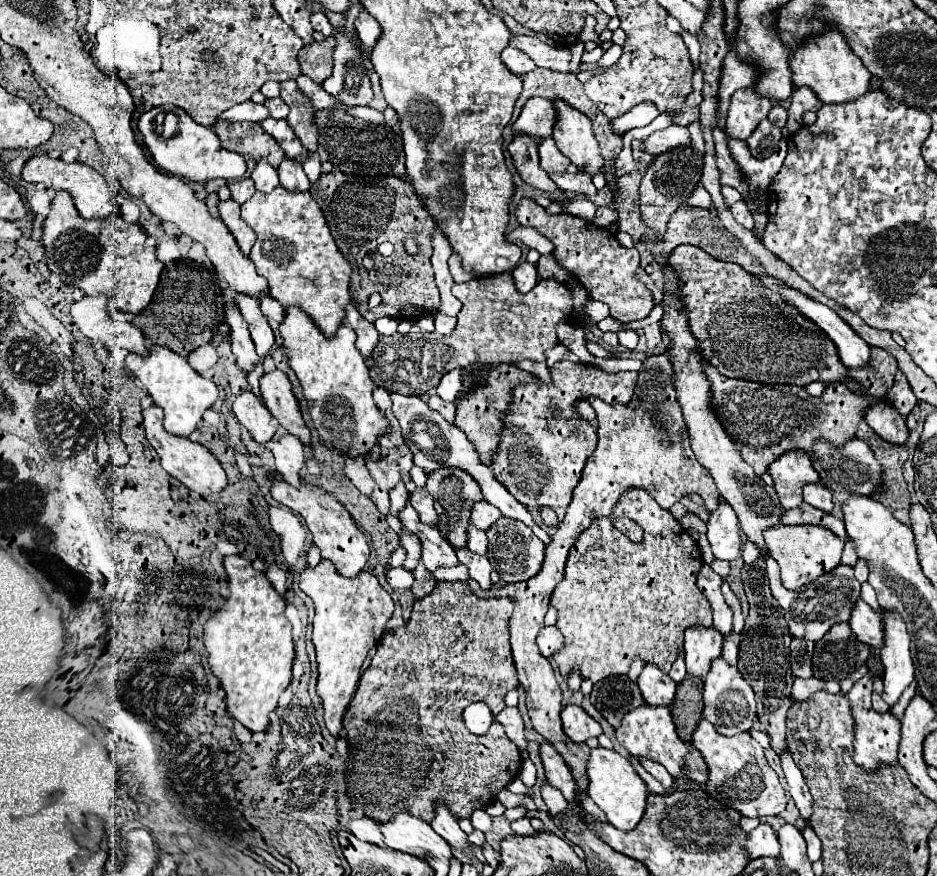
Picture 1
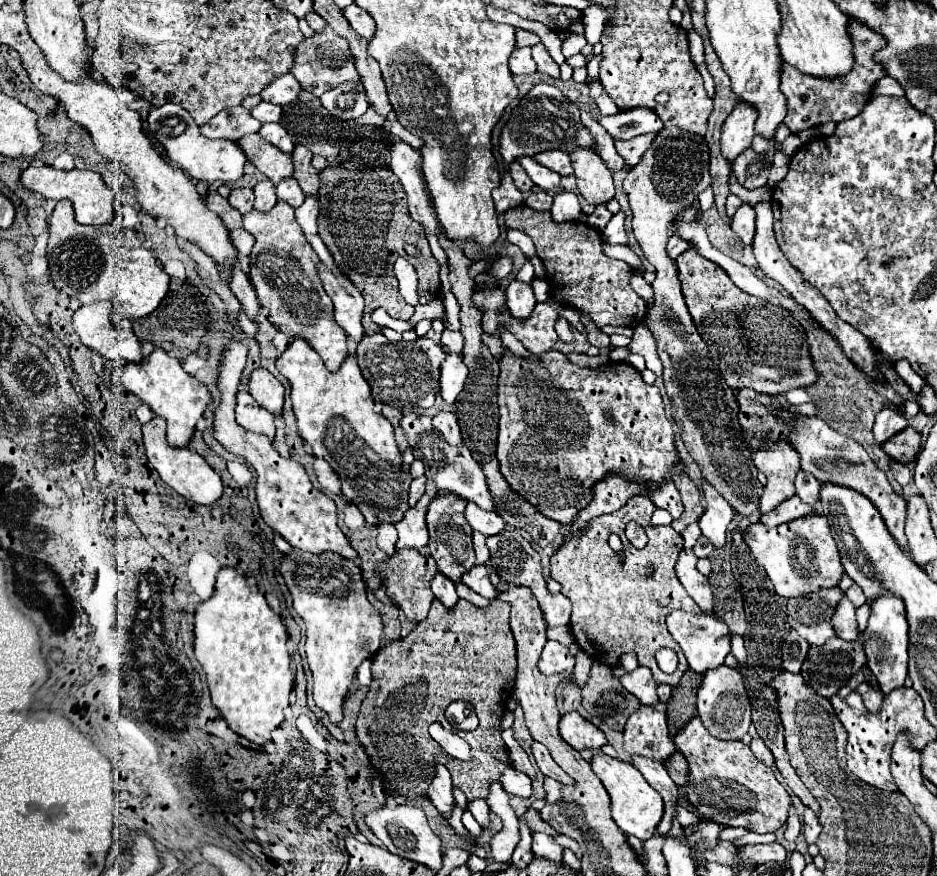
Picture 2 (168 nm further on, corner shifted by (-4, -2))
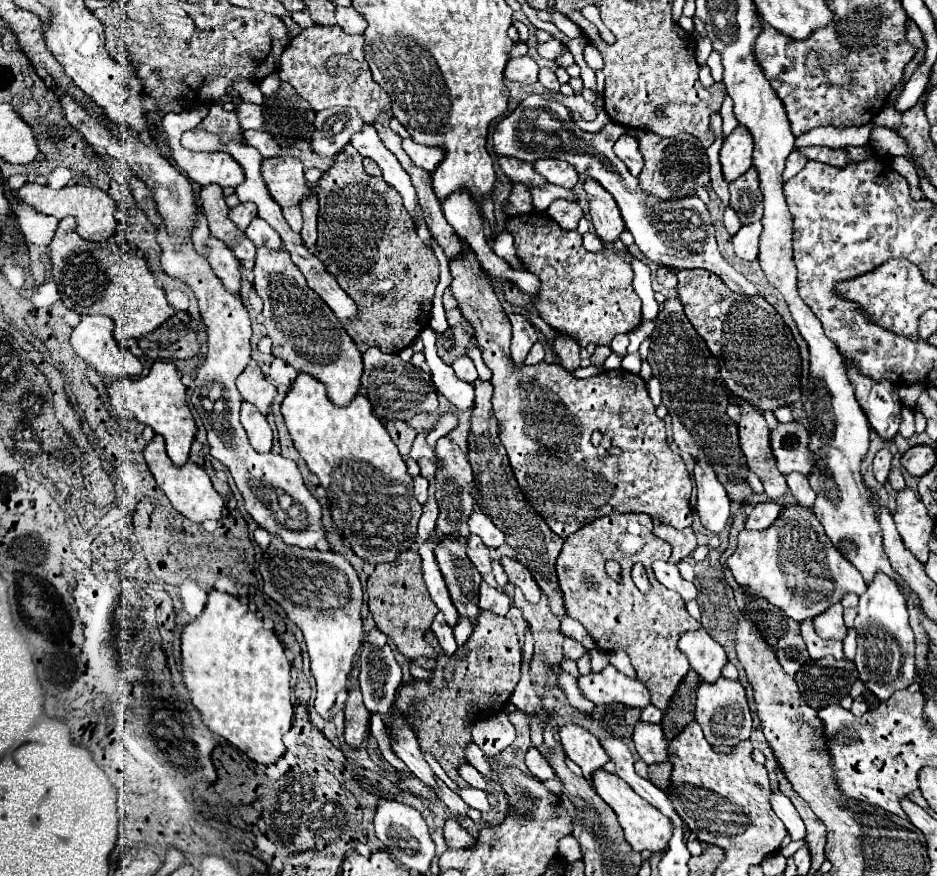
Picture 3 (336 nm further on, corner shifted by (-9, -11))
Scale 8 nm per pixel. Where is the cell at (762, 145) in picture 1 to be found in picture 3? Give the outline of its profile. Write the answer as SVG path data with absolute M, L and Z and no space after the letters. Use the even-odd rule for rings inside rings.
M752 166L746 174L730 182L730 206L740 214L742 224L752 224L762 218L760 178Z

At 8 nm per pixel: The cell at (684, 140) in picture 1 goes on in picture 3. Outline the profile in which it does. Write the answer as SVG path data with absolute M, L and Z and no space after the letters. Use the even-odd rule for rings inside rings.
M630 134L622 135L613 146L616 156L626 164L632 176L638 176L640 170L644 167L644 158L640 154L638 142L636 138L632 138Z

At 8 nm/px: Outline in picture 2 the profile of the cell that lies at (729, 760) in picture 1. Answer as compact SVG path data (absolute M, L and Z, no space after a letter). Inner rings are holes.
M693 717L681 729L673 737L673 743L687 759L689 777L683 793L699 817L707 817L723 827L745 827L753 833L775 833L787 821L791 797L775 779L773 769L757 761L749 745L715 739L699 717Z

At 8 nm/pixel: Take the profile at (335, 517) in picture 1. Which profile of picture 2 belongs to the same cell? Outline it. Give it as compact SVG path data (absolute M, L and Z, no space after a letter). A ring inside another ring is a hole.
M231 341L223 347L219 377L217 377L217 387L221 391L221 403L215 407L215 413L213 413L213 437L229 453L241 457L247 465L255 469L257 505L259 505L263 521L273 531L277 531L287 543L291 543L297 549L303 549L309 553L333 551L333 553L339 553L341 557L355 559L357 553L349 545L343 531L337 527L335 503L311 485L309 475L303 469L303 465L297 463L295 459L283 459L275 451L271 439L245 431L243 427L235 423L233 407L235 407L235 395L237 395L237 387L241 381L241 371L245 367L245 361L247 361L247 347L243 343Z

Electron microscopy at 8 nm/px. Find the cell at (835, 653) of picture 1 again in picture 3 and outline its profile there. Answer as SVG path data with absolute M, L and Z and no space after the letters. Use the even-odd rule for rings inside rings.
M846 658L808 660L796 674L800 694L814 710L830 704L840 704L840 700L850 694L850 688L856 680L856 666Z

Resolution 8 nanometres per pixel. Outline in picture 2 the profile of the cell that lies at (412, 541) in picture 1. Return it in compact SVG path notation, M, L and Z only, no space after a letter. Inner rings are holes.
M427 479L427 489L421 497L421 501L411 507L407 511L407 517L403 521L399 521L397 531L399 531L399 541L397 541L397 549L403 549L403 547L409 547L409 549L421 549L427 545L429 541L429 535L427 535L427 523L425 523L425 513L427 513L427 507L429 503L433 501L433 497L437 497L437 487L431 479Z

